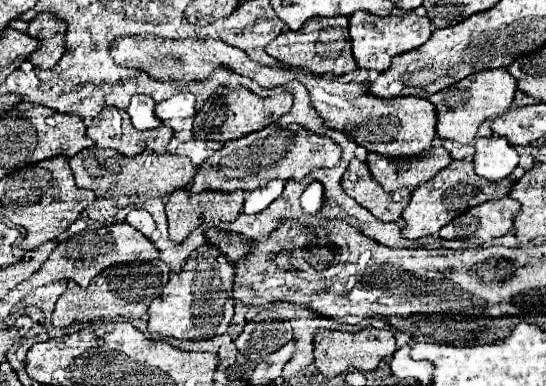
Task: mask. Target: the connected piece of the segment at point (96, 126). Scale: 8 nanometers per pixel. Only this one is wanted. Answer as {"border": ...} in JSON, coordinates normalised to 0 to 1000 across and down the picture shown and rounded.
{"border":[[[194,277],[176,308],[168,308],[161,329],[161,355],[176,370],[176,381],[212,386],[231,407],[245,407],[267,386],[300,402],[315,350],[319,339],[304,324],[293,324],[289,334],[253,339],[242,329],[231,288],[205,277]]]}

